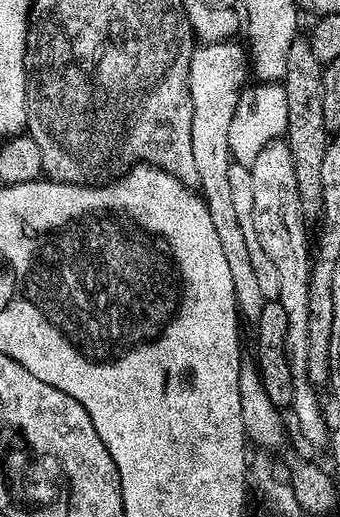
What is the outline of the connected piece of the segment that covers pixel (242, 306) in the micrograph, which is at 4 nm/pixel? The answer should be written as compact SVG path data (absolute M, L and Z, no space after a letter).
M231 39L204 43L193 50L189 66L189 92L192 101L191 153L194 154L198 188L202 199L208 205L211 221L222 242L231 279L235 284L237 307L240 314L249 321L255 321L262 312L267 300L262 295L255 269L252 268L247 241L237 220L235 205L232 202L231 184L228 170L231 156L228 149L228 130L235 107L249 78L249 62L246 48Z

